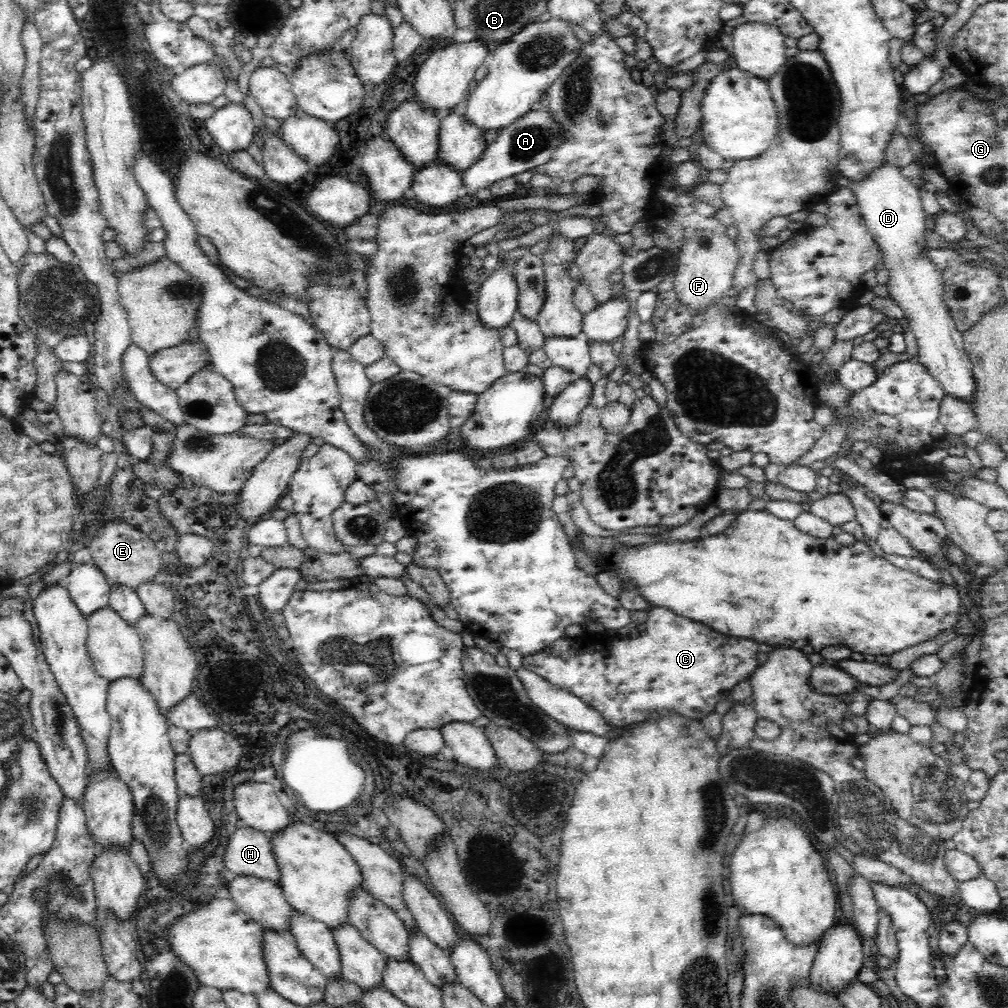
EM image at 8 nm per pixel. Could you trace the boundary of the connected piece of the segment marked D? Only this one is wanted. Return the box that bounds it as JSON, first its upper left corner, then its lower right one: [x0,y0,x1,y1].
[848,160,973,406]

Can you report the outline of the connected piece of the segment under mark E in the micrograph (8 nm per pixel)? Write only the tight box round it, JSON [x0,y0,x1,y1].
[88,520,163,589]

